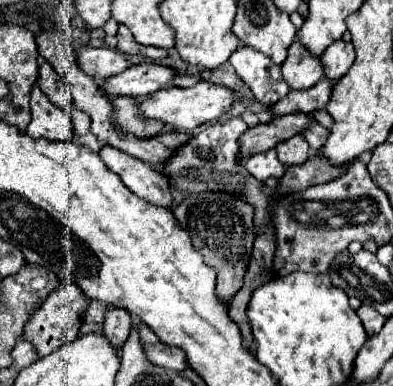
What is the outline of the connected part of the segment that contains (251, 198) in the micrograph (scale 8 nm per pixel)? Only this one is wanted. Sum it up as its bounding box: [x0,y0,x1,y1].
[164,117,270,233]

